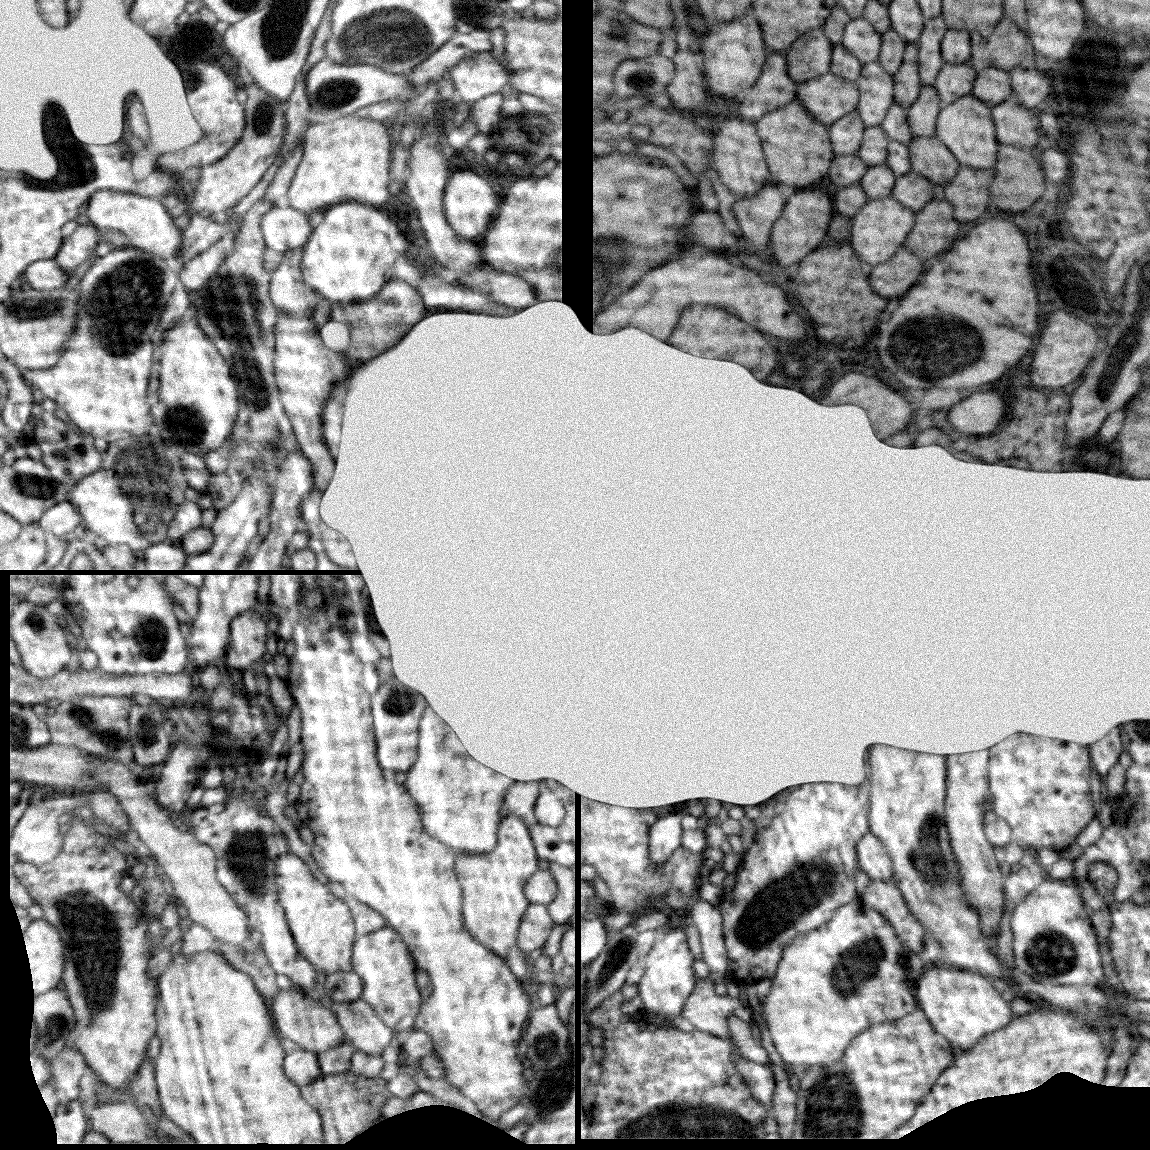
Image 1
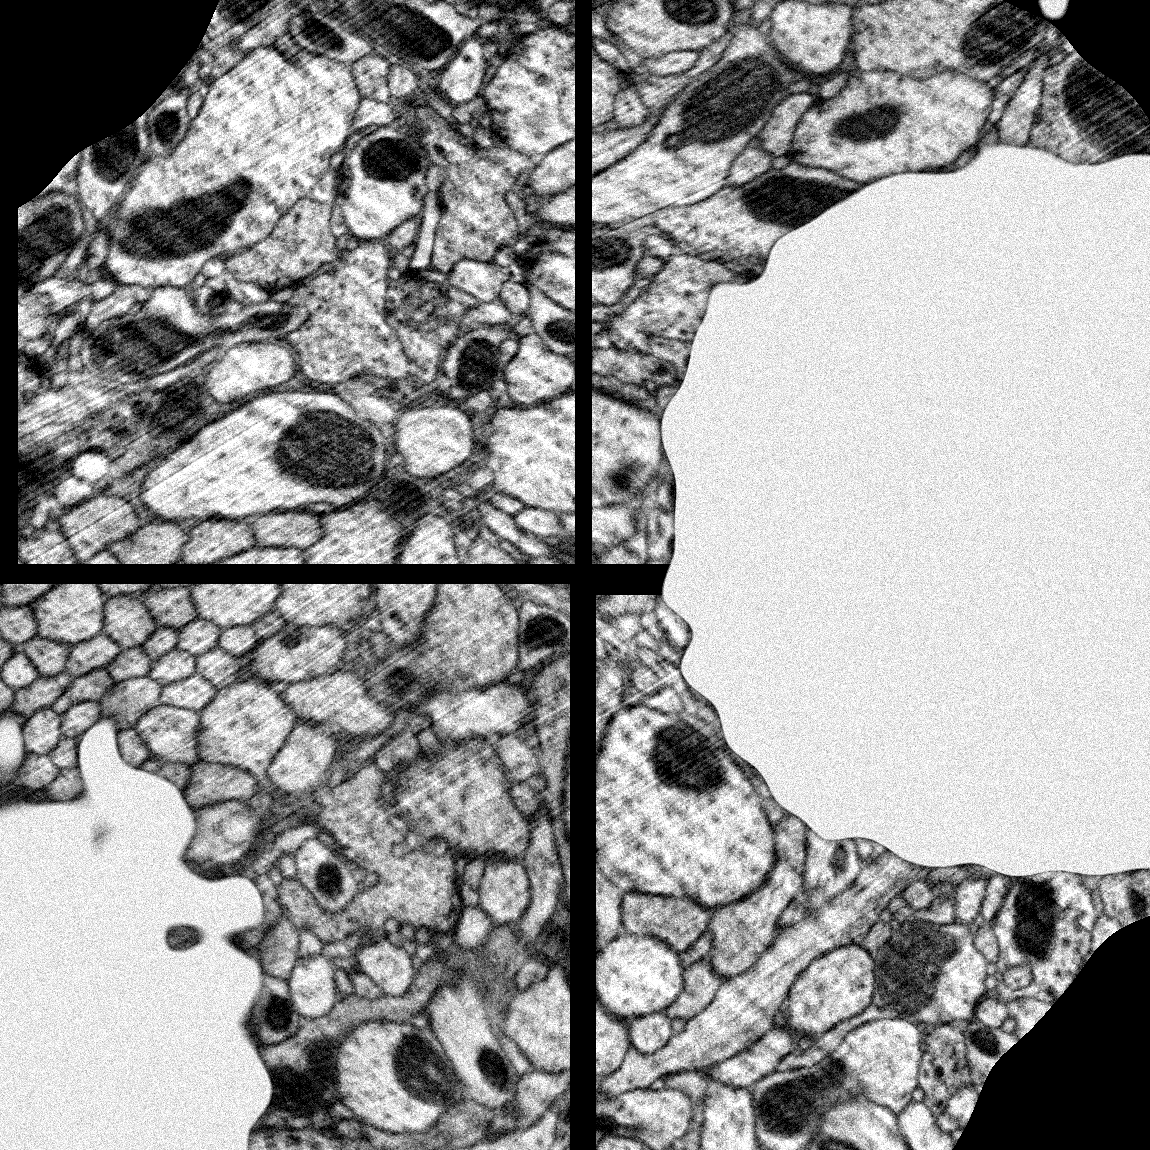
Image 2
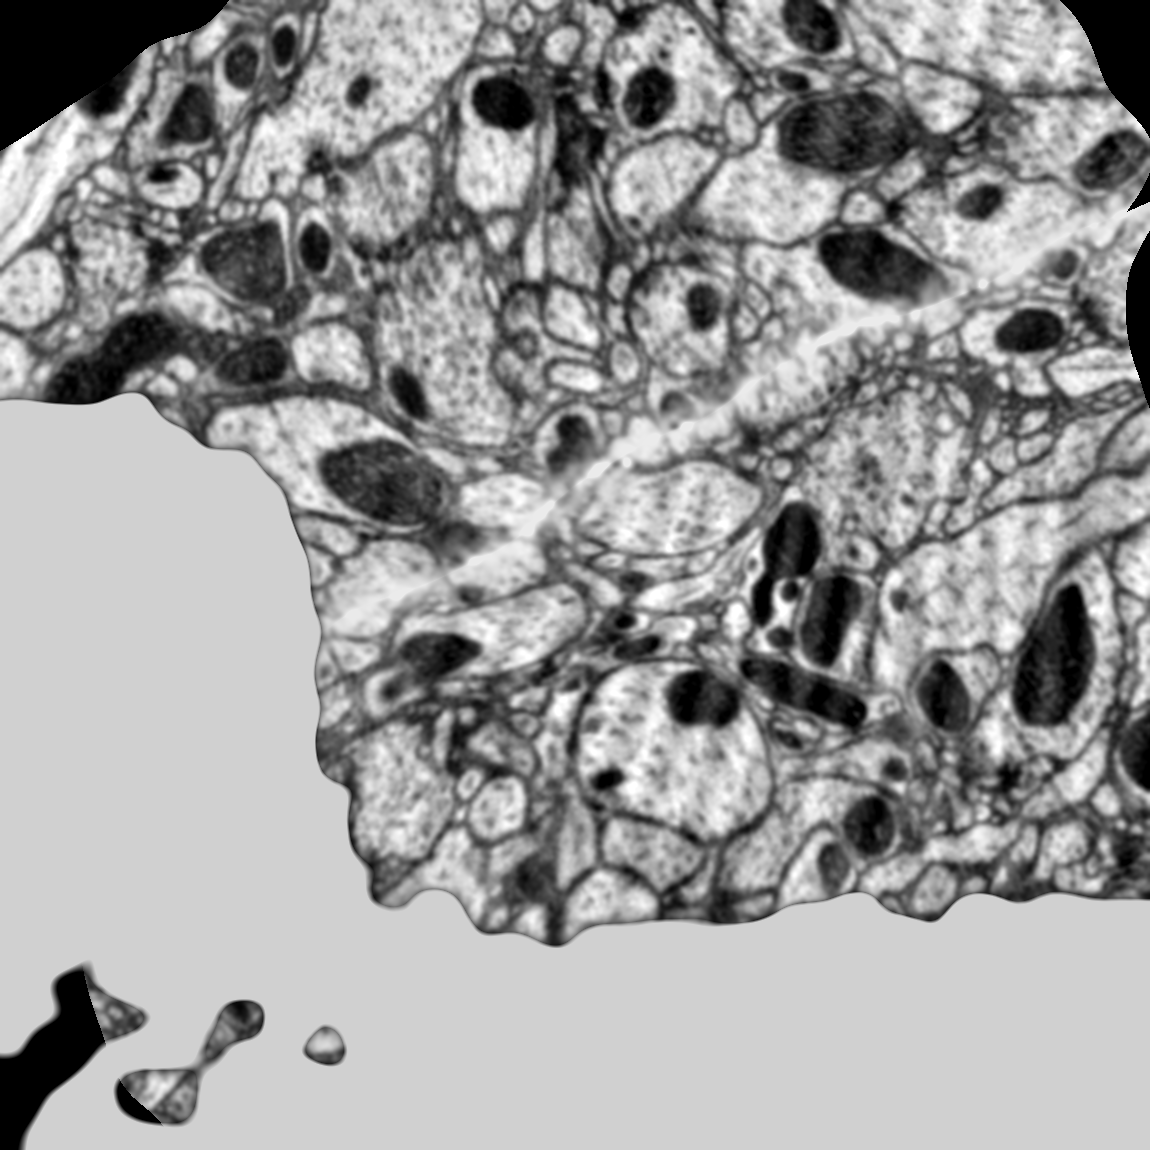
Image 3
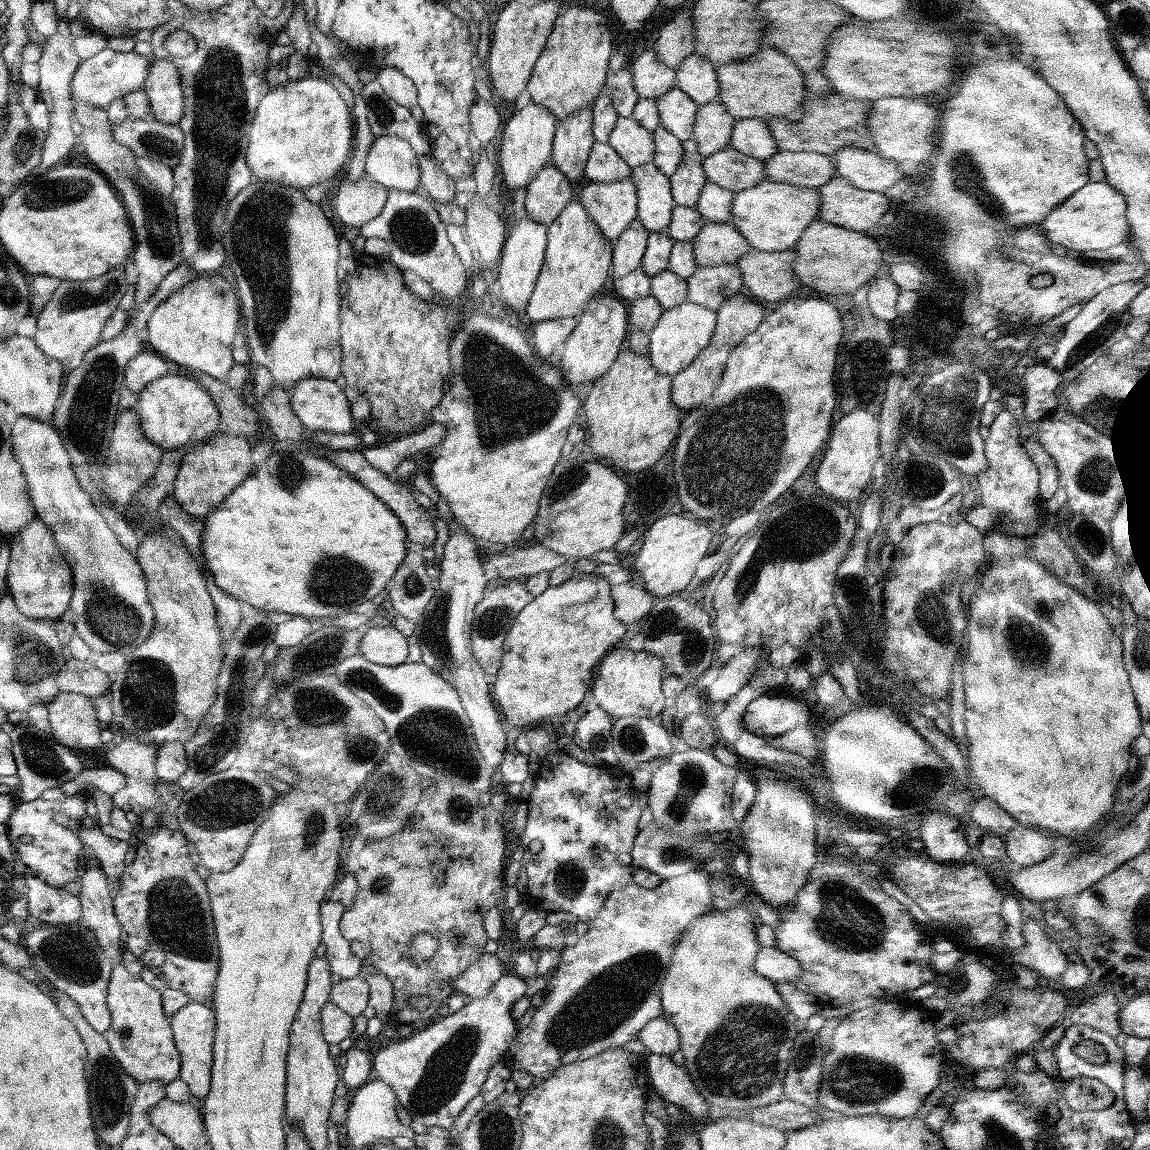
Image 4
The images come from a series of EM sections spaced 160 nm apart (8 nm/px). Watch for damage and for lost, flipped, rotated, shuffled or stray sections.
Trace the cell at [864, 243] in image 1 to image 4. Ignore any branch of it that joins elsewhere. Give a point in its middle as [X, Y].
[683, 333]

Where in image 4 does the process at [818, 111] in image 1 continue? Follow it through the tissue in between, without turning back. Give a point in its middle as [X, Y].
[612, 208]

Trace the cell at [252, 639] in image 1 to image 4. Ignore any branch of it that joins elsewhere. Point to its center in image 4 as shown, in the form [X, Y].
[75, 722]

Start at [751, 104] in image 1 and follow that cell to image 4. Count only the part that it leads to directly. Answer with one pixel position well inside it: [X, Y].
[550, 192]

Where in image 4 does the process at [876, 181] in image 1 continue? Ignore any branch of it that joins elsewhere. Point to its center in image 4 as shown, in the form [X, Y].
[671, 289]

